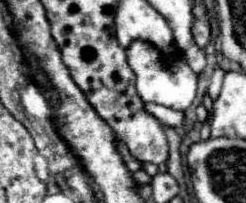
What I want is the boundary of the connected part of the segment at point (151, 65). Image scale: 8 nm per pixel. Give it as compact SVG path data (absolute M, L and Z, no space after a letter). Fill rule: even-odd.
M134 41L128 49L128 63L134 69L138 81L136 81L136 89L138 95L142 97L142 101L152 101L170 109L188 109L196 97L196 83L198 77L196 73L188 67L188 63L184 59L172 59L166 63L166 57L162 57L150 43L146 41Z

